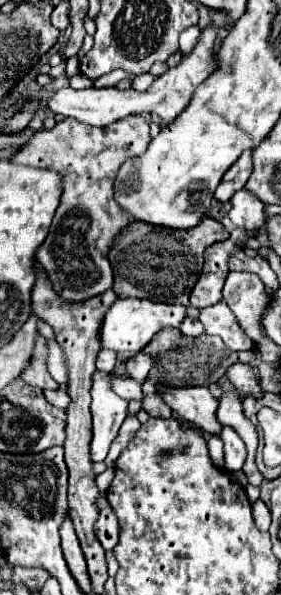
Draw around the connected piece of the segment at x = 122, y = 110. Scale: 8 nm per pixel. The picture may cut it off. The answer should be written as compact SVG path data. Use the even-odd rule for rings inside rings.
M206 26L190 54L186 54L178 66L168 68L160 78L154 80L154 84L146 92L136 90L118 90L116 86L108 88L88 88L88 90L74 90L70 86L56 90L48 98L48 110L62 116L72 116L84 124L90 126L108 126L124 116L130 114L144 114L144 112L156 112L164 124L170 124L192 100L194 90L214 72L218 66L218 56L214 50L216 30L212 26Z

